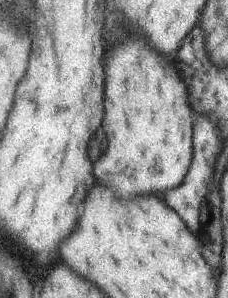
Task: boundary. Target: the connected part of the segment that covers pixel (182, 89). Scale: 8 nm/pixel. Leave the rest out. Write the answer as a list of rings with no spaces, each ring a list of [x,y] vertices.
[[[143,36],[119,42],[119,46],[109,52],[107,62],[107,118],[103,120],[103,130],[109,146],[95,162],[95,176],[99,178],[99,184],[119,190],[119,198],[151,193],[160,196],[177,188],[187,178],[194,158],[193,108],[187,84],[180,70],[175,68],[175,60],[159,54],[147,38],[141,38]]]

